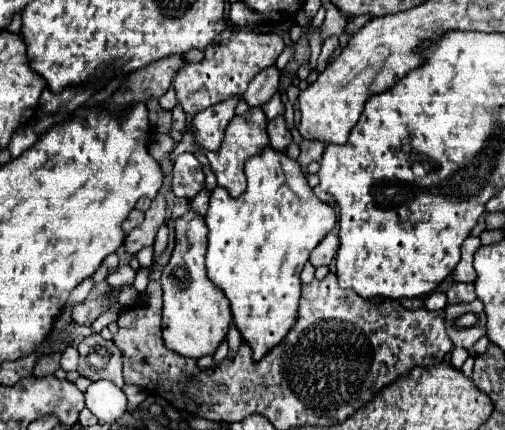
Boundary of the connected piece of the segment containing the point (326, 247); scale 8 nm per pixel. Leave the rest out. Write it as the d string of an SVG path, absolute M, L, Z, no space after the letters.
M328 234L310 254L310 262L318 268L318 266L324 266L324 264L330 264L330 260L336 256L336 250L338 250L338 236L334 234Z

